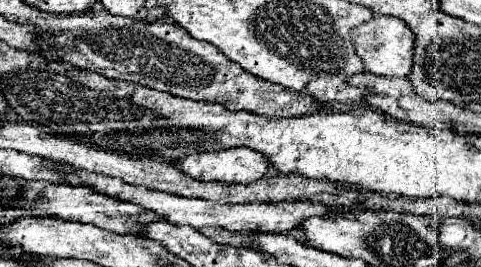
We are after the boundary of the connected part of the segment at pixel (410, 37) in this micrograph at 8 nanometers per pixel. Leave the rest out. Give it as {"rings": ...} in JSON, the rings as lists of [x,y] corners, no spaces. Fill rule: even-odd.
{"rings":[[[377,16],[371,22],[365,22],[359,28],[355,28],[351,32],[351,38],[367,72],[377,76],[387,76],[387,78],[409,76],[409,70],[413,68],[415,34],[409,30],[409,26],[403,20],[393,16]]]}

